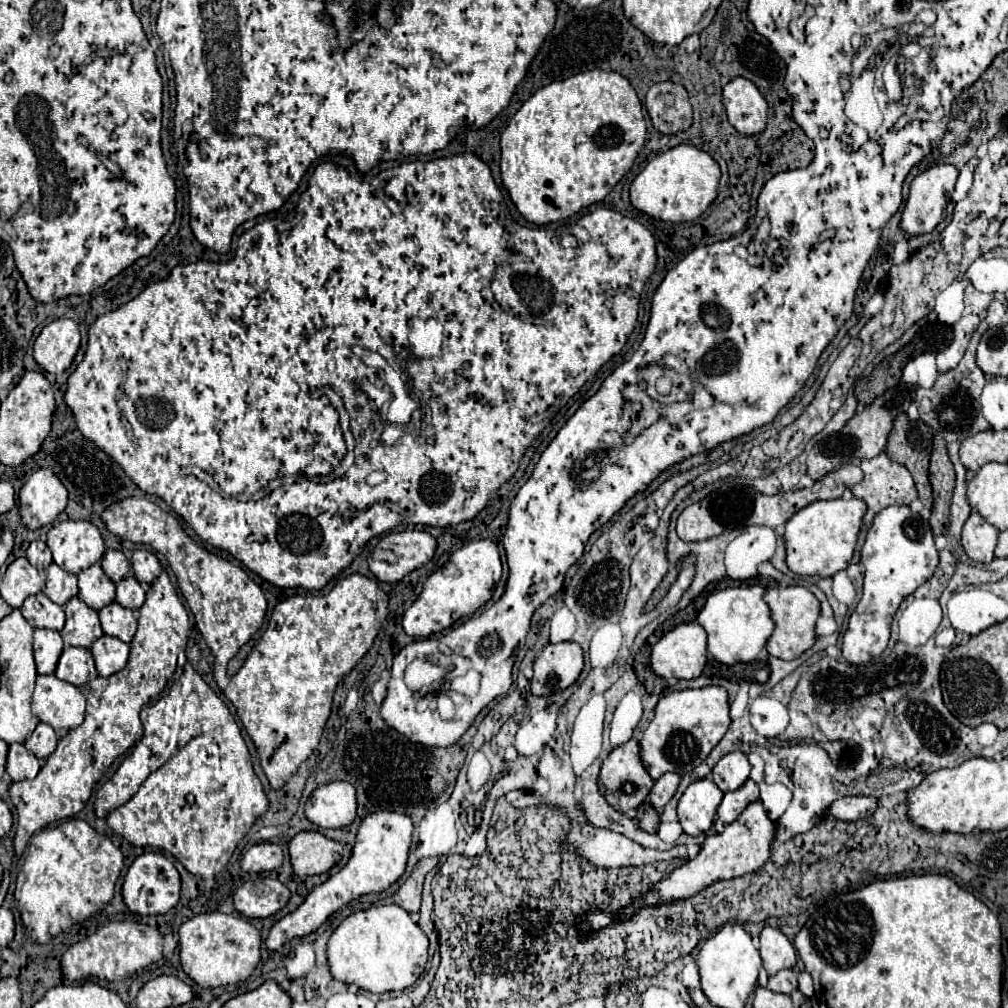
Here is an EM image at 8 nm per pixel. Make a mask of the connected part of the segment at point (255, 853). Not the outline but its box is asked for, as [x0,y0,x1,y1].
[241,843,281,873]

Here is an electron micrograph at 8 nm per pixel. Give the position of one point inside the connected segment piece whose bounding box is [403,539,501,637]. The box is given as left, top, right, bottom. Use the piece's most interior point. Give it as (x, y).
(466, 582)

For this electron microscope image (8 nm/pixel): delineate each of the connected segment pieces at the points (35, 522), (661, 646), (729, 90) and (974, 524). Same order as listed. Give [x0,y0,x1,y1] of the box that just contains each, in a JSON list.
[[19,469,67,531],[651,623,707,679],[723,77,767,137],[961,511,999,563]]

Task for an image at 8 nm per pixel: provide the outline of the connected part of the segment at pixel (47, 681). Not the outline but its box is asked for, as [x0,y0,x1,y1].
[31,675,85,729]

